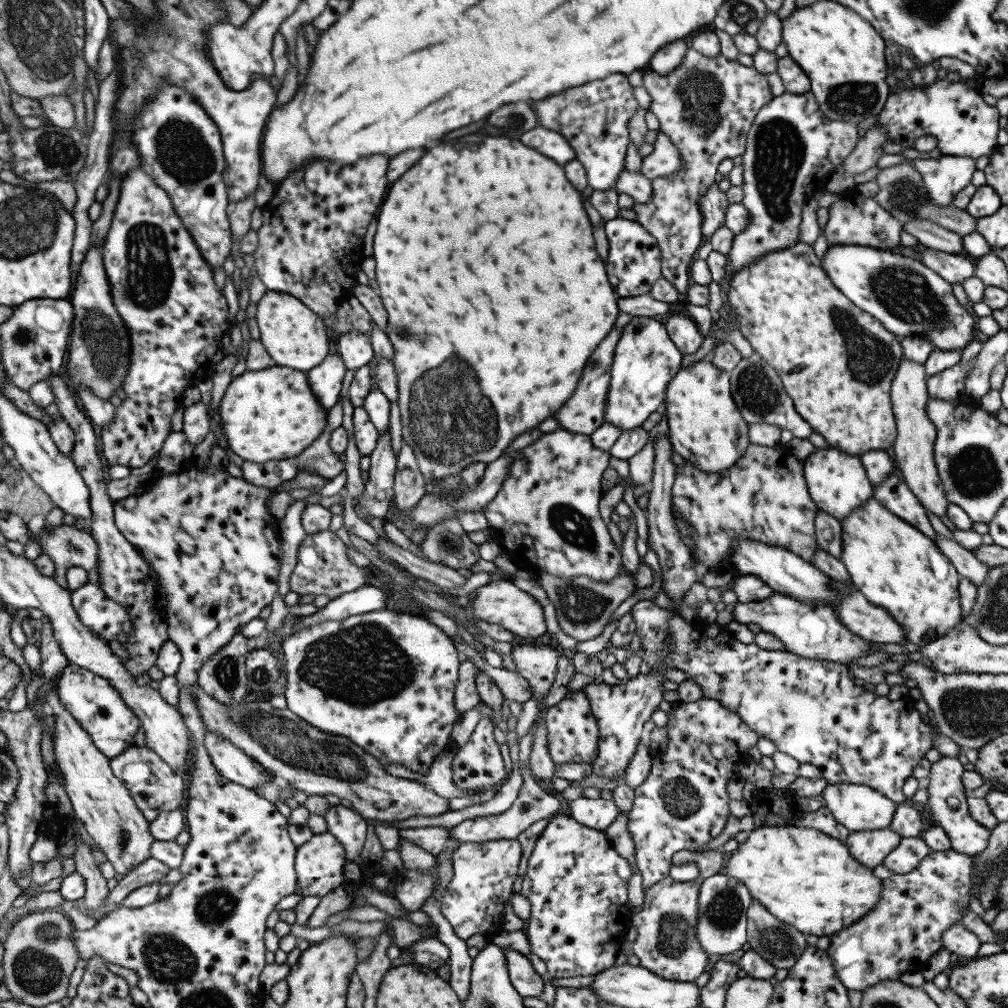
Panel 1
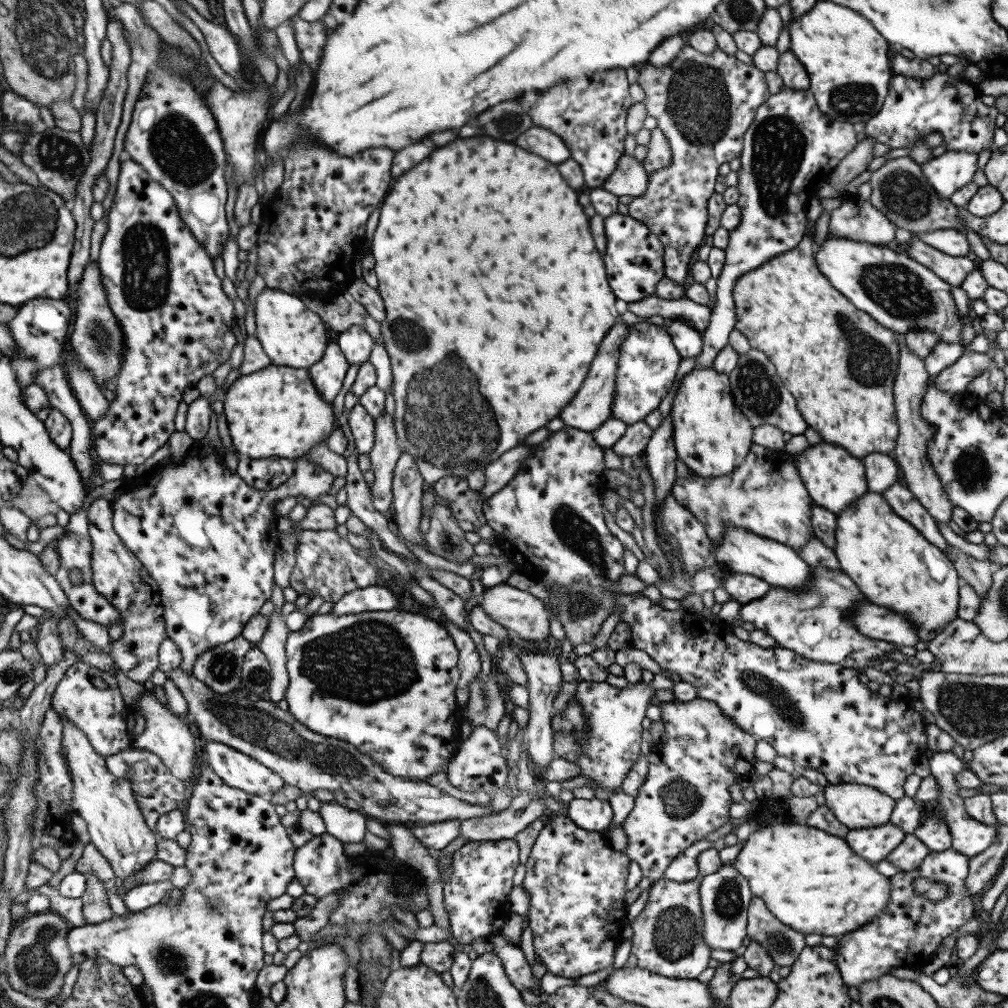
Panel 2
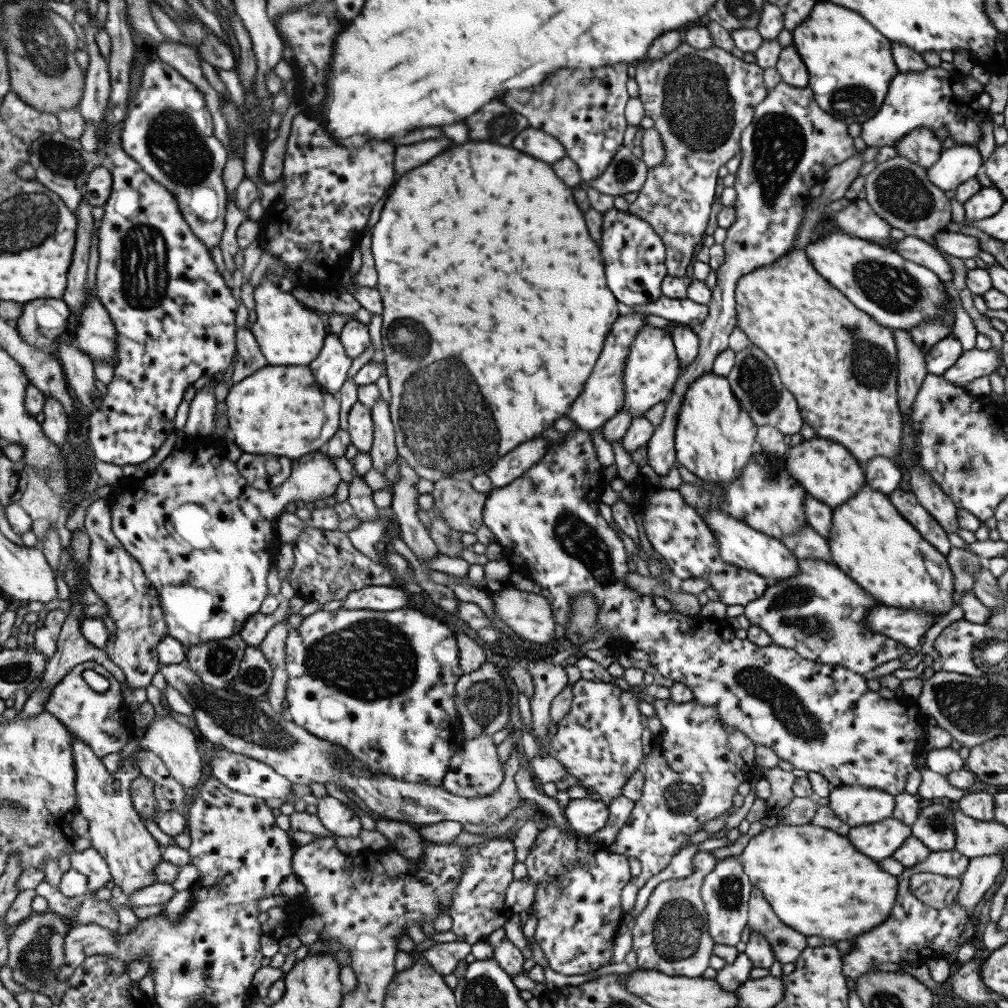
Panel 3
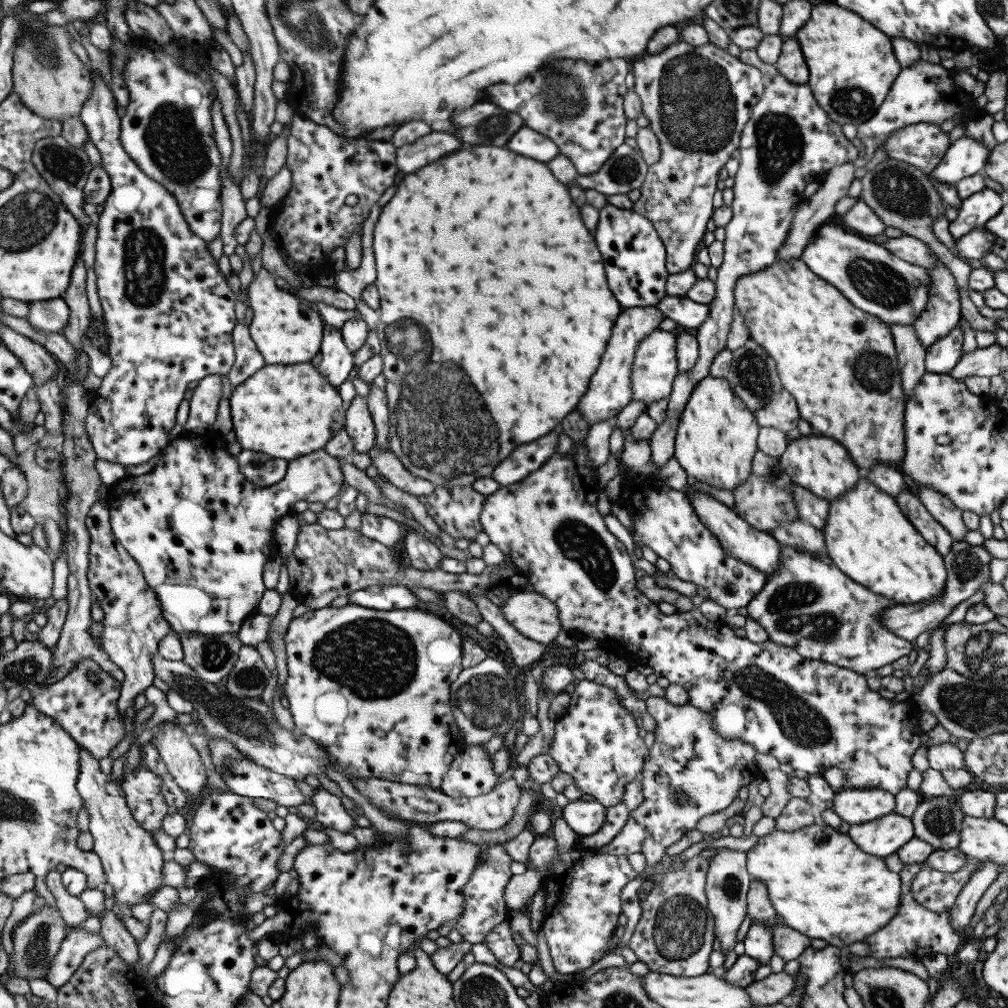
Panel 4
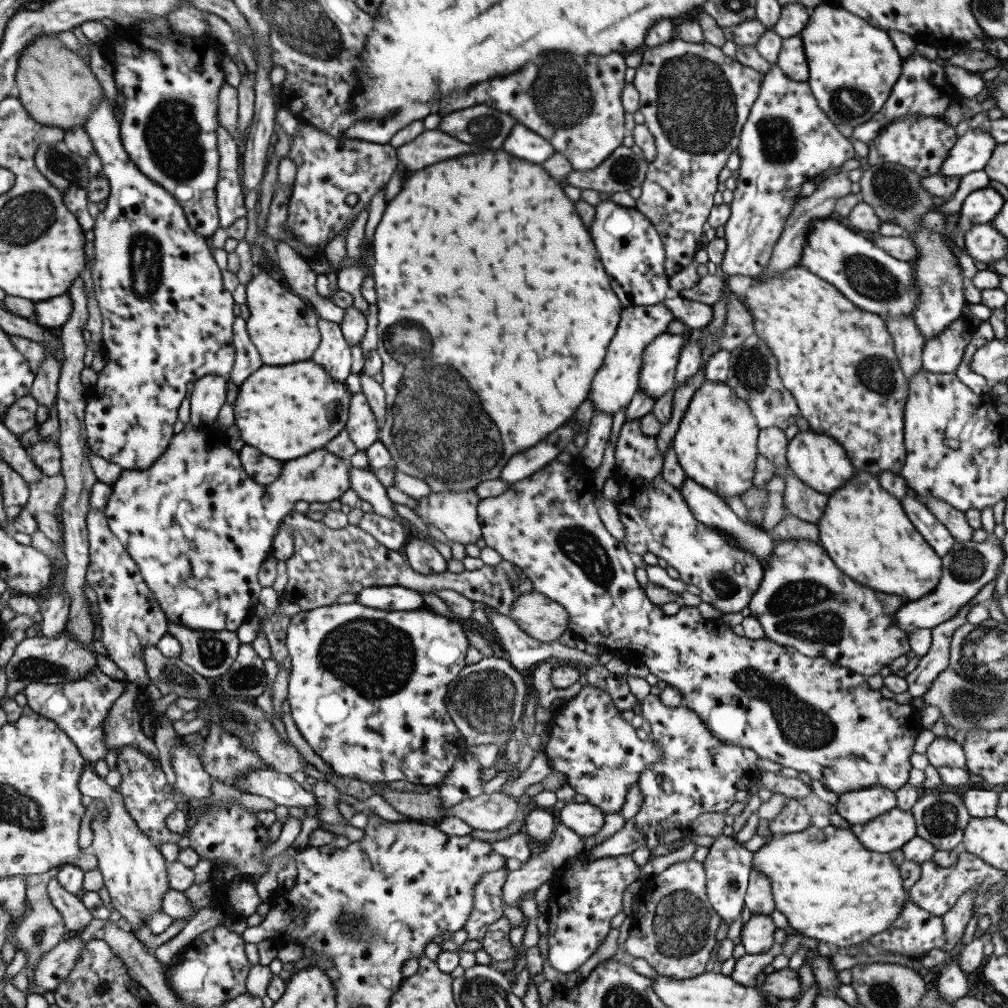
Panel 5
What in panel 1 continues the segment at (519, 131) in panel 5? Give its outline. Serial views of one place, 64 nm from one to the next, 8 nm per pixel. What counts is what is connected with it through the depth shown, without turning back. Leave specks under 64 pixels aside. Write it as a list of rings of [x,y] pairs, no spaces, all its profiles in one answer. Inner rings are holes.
[[[538,126],[530,130],[526,136],[520,136],[520,140],[524,142],[524,146],[532,146],[534,150],[542,152],[544,156],[552,158],[558,164],[565,165],[576,159],[574,149],[567,143],[564,136],[547,128]]]

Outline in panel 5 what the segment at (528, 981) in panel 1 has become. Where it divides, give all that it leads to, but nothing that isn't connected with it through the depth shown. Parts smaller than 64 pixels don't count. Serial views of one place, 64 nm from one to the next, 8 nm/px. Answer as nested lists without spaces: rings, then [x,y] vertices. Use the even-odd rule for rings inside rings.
[[[505,915],[496,919],[486,931],[482,941],[482,948],[488,953],[493,961],[508,961],[515,954],[515,948],[510,941],[510,921]]]

